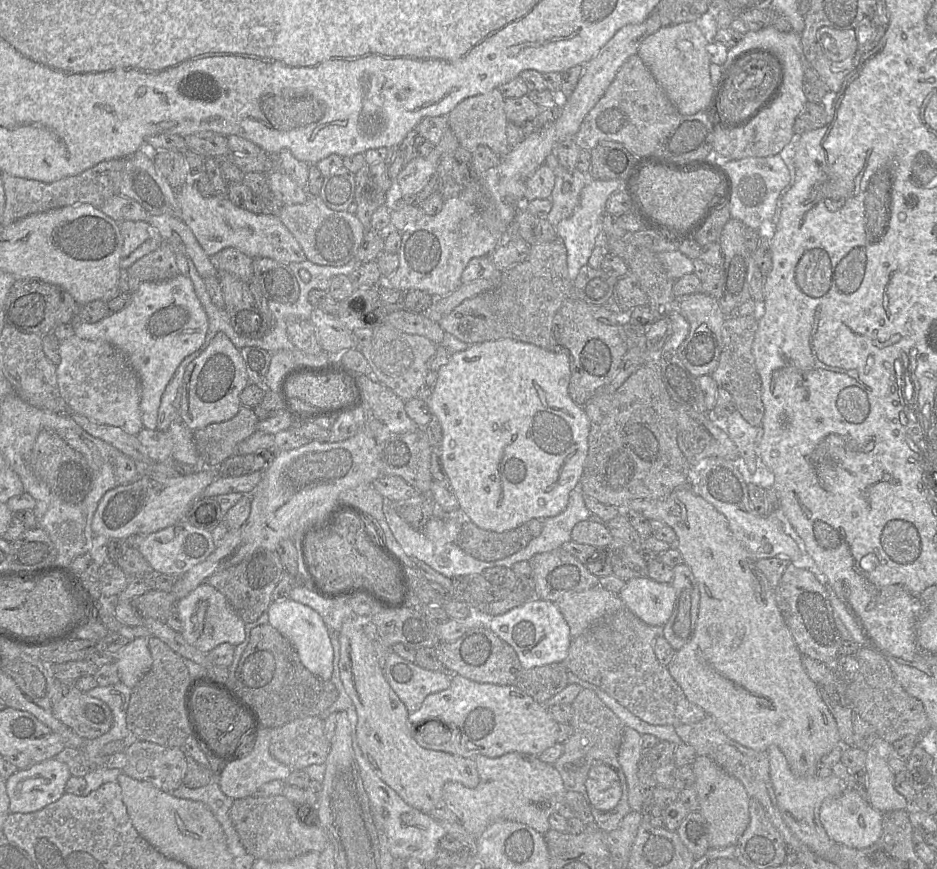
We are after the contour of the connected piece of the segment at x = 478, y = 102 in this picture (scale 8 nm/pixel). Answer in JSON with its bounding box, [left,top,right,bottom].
[447,89,509,157]

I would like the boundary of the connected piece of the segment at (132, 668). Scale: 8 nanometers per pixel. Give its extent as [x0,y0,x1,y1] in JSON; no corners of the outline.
[115,638,152,689]

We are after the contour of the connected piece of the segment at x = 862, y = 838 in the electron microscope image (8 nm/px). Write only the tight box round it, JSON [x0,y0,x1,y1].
[819,788,882,848]

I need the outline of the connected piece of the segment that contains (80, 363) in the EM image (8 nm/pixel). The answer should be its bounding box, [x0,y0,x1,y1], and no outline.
[57,334,144,435]

